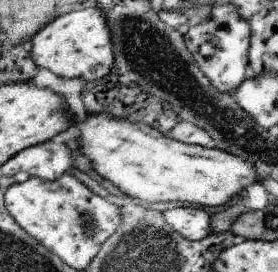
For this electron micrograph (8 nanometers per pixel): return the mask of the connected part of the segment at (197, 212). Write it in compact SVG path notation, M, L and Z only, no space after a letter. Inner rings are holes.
M183 206L165 210L165 220L188 241L203 240L212 234L212 216L204 209Z

